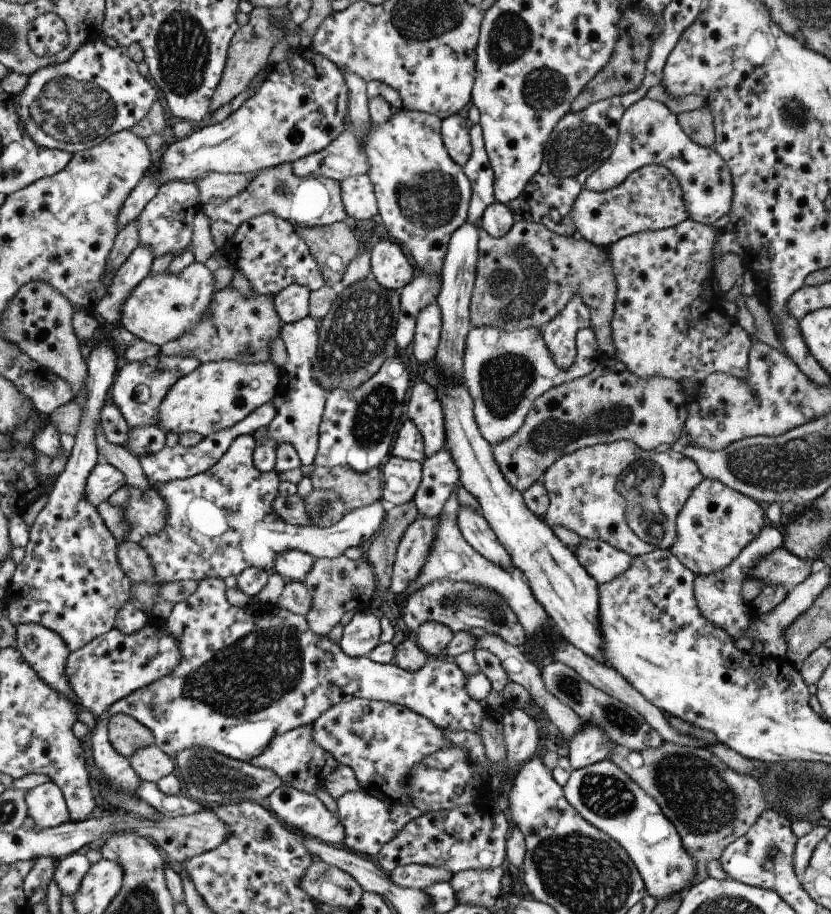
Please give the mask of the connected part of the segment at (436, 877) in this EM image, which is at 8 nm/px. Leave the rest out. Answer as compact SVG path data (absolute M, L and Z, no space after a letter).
M409 864L394 869L389 874L389 880L401 888L425 890L433 884L449 882L452 876L449 870L443 870L443 868Z

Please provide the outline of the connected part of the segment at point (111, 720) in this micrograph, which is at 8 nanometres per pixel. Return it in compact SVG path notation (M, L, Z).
M113 714L108 717L107 737L113 750L127 759L137 750L154 745L153 734L145 726L138 724L137 720L125 714Z

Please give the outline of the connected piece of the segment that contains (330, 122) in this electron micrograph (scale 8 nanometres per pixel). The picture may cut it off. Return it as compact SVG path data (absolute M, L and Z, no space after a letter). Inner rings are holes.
M298 47L288 53L285 60L270 66L265 82L257 87L255 94L249 96L235 113L227 116L222 122L206 125L198 132L193 132L167 146L158 167L155 167L153 173L147 174L151 174L161 185L173 180L197 180L199 175L205 172L252 174L283 163L292 164L309 154L323 150L341 132L345 132L347 100L348 89L337 66L310 48Z

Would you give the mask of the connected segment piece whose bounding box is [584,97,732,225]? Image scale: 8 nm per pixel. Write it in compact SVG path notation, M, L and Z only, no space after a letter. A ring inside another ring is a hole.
M646 97L634 102L618 120L618 133L609 158L586 178L585 188L603 192L621 184L634 170L655 164L664 166L678 180L686 215L710 225L728 214L732 201L730 170L712 147L697 146L681 130L674 115L662 102Z

